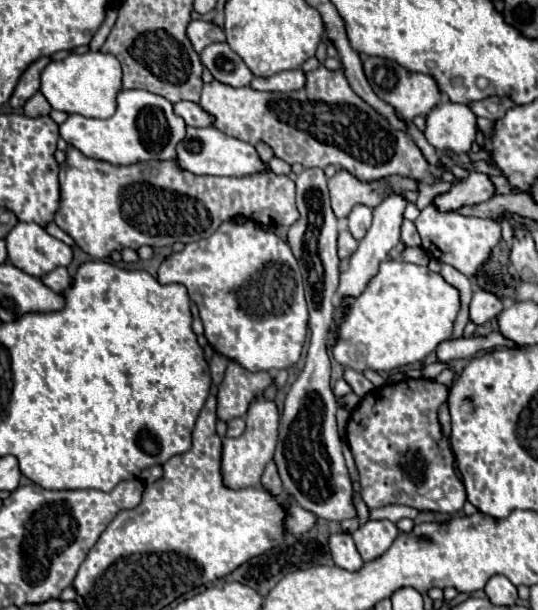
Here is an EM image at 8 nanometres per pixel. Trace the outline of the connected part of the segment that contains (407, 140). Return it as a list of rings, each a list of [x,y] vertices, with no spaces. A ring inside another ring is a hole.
[[[321,65],[305,77],[305,87],[291,93],[263,93],[251,87],[235,89],[213,79],[203,85],[199,105],[215,119],[213,127],[249,145],[267,143],[275,157],[289,165],[301,163],[303,167],[319,169],[335,165],[367,183],[391,175],[409,177],[425,185],[437,183],[415,141],[405,131],[391,129],[389,121],[351,89],[343,67],[329,71]]]

